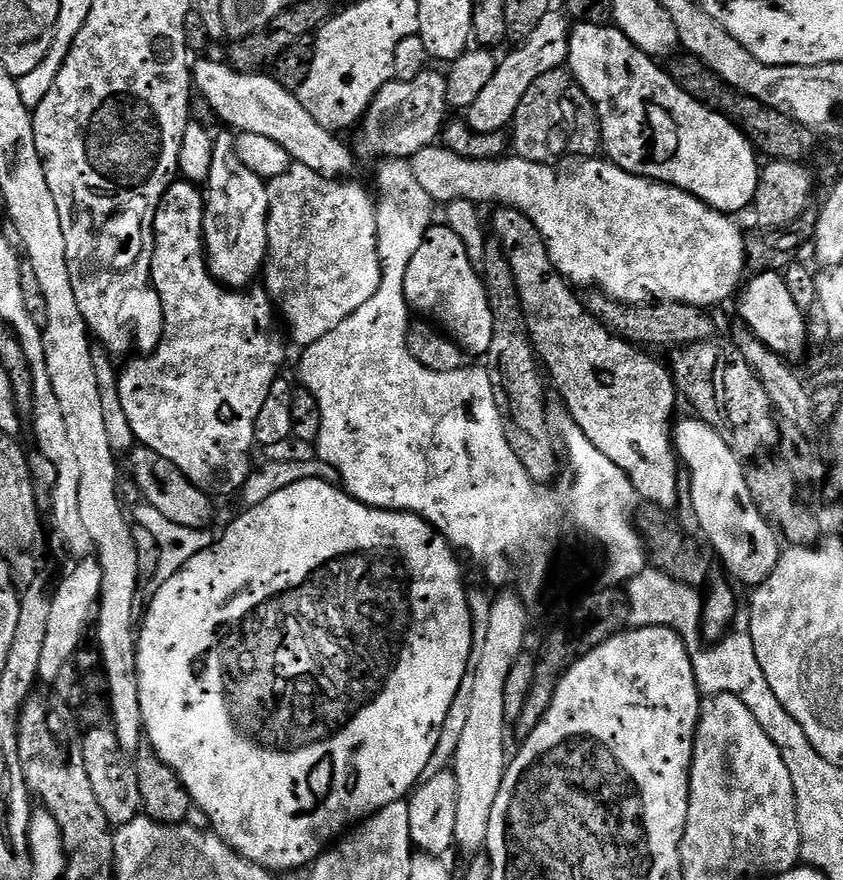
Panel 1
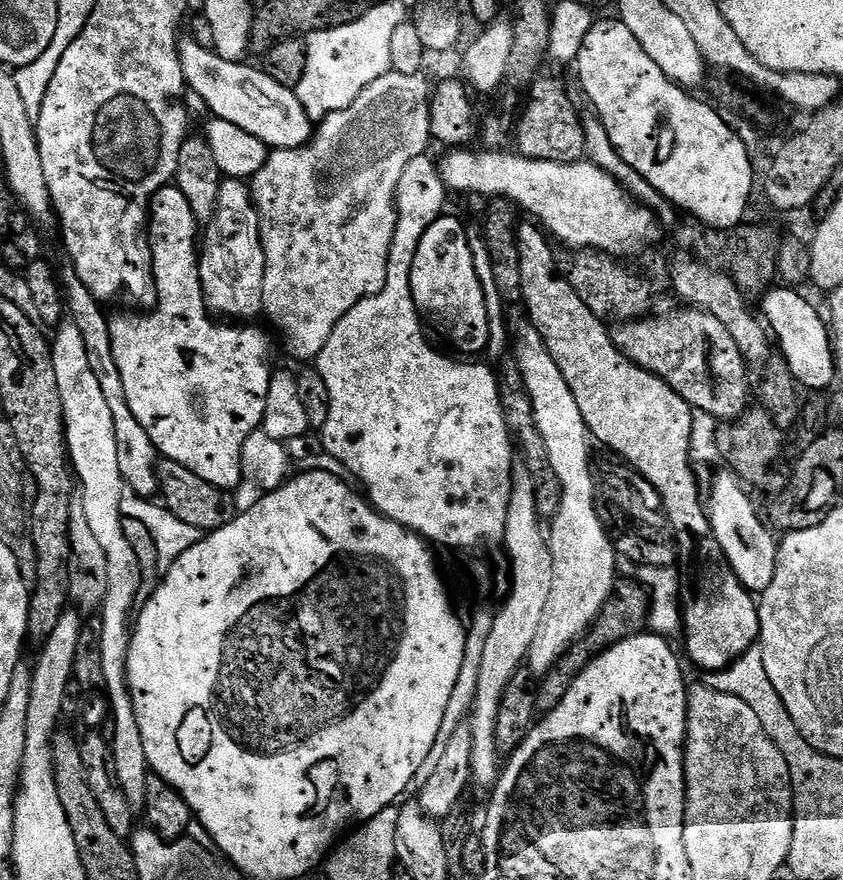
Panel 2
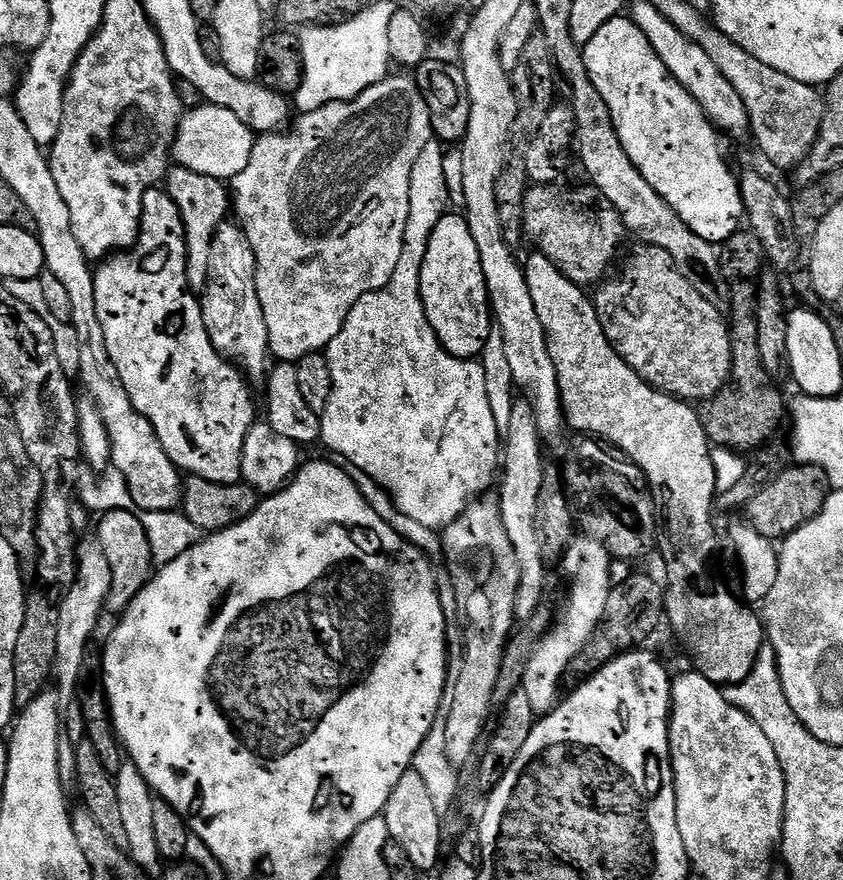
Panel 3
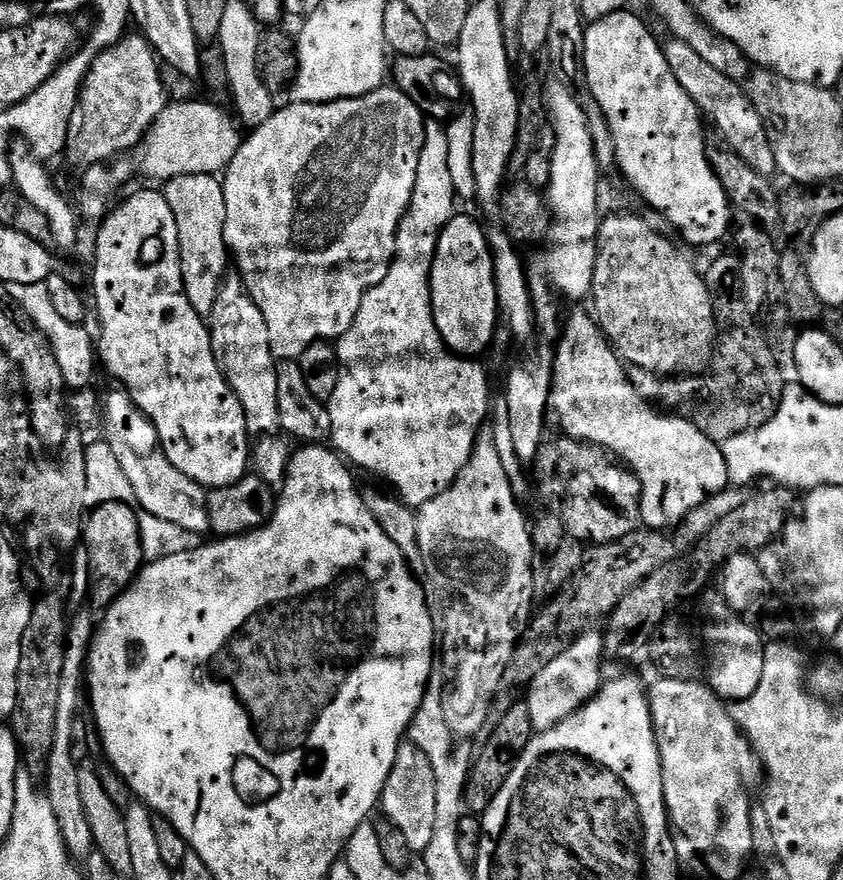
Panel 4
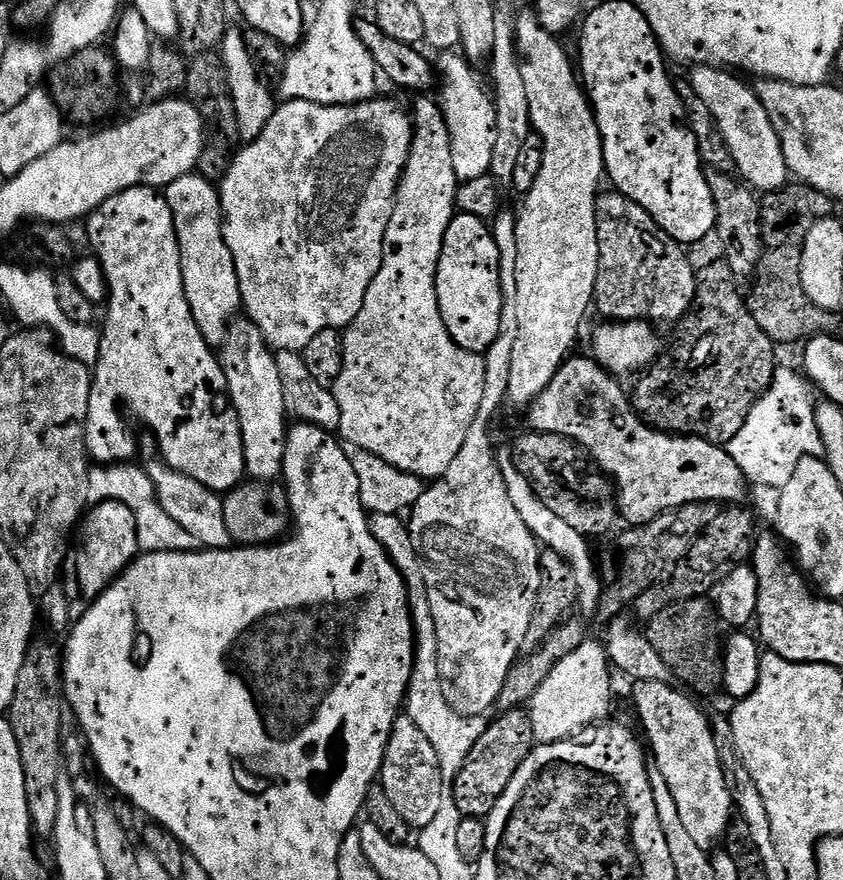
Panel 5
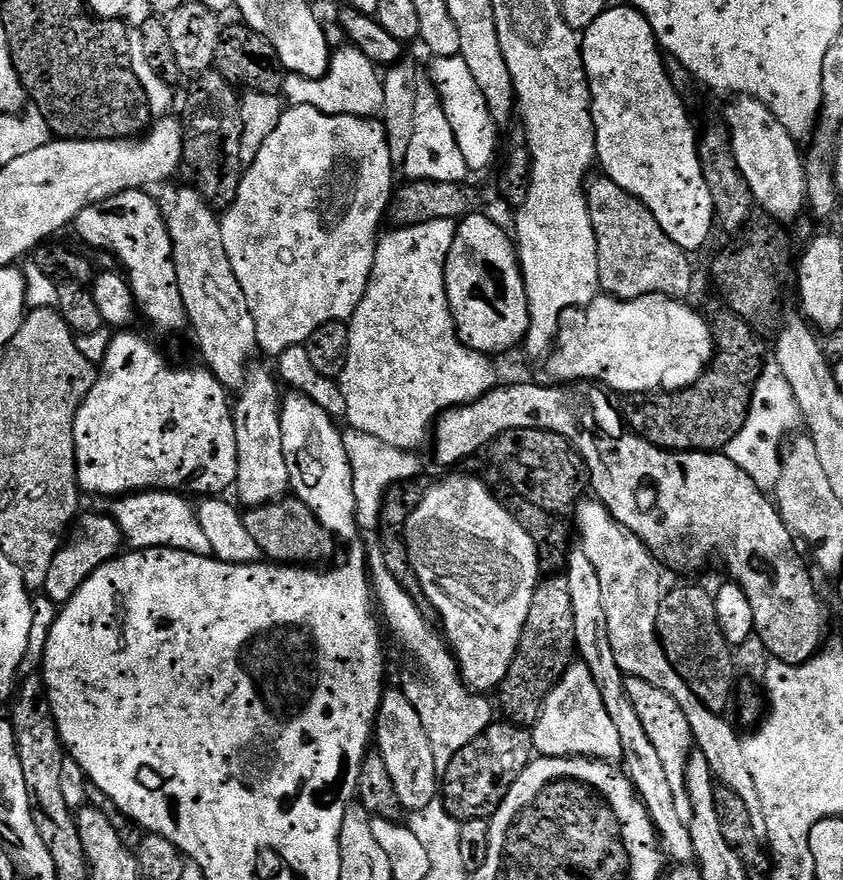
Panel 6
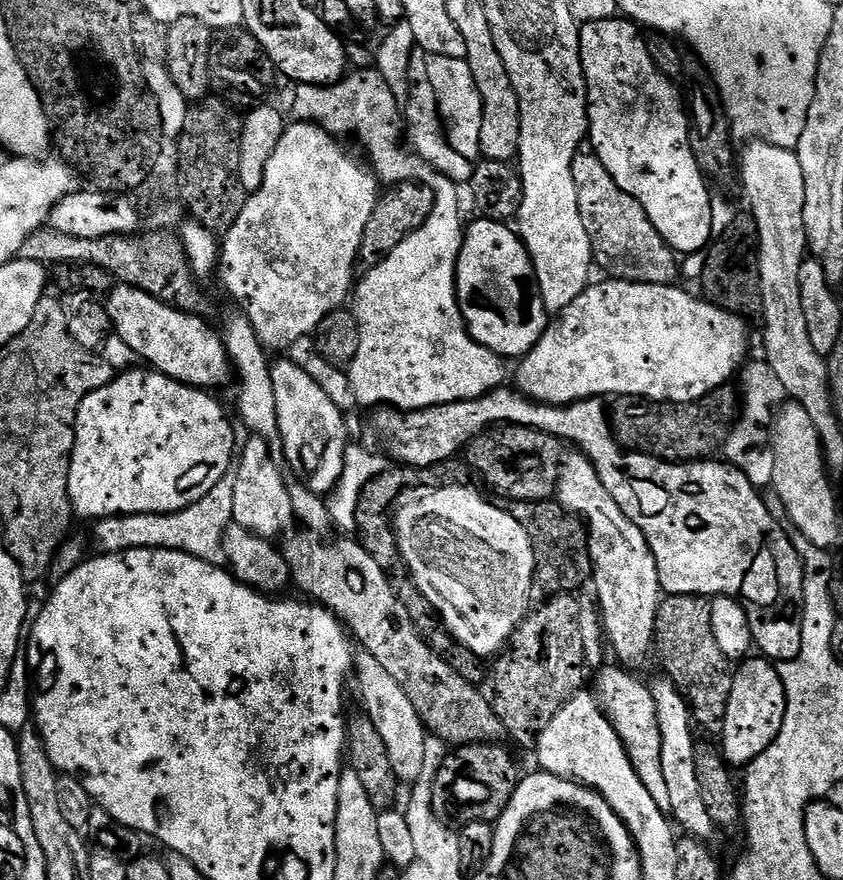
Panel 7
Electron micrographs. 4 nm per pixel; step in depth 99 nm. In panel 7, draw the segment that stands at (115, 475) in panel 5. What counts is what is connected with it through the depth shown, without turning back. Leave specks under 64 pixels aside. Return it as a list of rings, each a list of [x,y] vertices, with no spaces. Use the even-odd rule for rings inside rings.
[[[225,478],[218,482],[218,486],[214,486],[214,490],[210,490],[210,494],[206,494],[206,498],[202,498],[198,502],[194,502],[190,506],[186,506],[177,512],[170,514],[134,514],[133,516],[107,516],[105,520],[95,521],[96,528],[96,544],[101,553],[125,552],[131,548],[165,548],[166,550],[174,550],[175,552],[185,552],[194,558],[198,558],[207,564],[217,566],[225,563],[224,558],[224,532],[228,529],[228,525],[234,514],[234,479]]]

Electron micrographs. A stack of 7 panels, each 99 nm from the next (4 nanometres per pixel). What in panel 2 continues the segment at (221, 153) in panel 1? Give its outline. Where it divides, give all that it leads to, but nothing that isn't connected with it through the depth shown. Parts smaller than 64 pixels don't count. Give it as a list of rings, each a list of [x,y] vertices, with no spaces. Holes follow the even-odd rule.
[[[221,179],[220,193],[212,219],[202,232],[202,251],[199,253],[200,281],[204,291],[204,303],[213,317],[228,322],[252,322],[264,310],[264,279],[266,278],[266,254],[262,250],[262,234],[256,204],[252,201],[249,185],[242,180]]]

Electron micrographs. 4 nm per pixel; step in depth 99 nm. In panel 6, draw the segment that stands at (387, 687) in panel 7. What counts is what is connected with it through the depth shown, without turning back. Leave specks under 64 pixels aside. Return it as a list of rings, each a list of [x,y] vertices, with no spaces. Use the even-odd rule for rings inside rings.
[[[403,690],[396,692],[385,691],[380,698],[380,711],[376,713],[374,725],[374,744],[380,753],[380,757],[386,762],[386,770],[394,781],[394,790],[398,793],[398,802],[402,802],[405,813],[420,812],[426,806],[430,806],[432,800],[438,796],[438,771],[435,768],[435,758],[430,748],[430,740],[427,737],[425,727],[422,726],[418,713],[410,700],[406,698]]]

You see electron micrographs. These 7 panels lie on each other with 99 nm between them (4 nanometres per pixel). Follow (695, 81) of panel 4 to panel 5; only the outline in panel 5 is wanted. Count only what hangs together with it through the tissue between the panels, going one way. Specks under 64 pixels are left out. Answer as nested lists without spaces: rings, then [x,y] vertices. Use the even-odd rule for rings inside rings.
[[[696,66],[691,69],[690,81],[698,98],[710,108],[717,127],[720,128],[724,144],[728,148],[739,175],[757,193],[779,192],[789,183],[790,173],[784,150],[780,145],[780,135],[776,132],[768,112],[756,97],[755,91],[739,80],[739,75],[722,68]]]

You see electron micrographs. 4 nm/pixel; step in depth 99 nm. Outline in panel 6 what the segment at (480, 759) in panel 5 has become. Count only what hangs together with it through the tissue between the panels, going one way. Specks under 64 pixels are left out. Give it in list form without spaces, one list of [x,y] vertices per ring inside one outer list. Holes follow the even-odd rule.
[[[493,722],[484,733],[454,754],[449,768],[442,772],[442,801],[446,810],[461,822],[488,820],[500,808],[510,786],[518,782],[518,774],[522,774],[522,770],[526,770],[533,759],[532,734],[527,727],[511,722]]]

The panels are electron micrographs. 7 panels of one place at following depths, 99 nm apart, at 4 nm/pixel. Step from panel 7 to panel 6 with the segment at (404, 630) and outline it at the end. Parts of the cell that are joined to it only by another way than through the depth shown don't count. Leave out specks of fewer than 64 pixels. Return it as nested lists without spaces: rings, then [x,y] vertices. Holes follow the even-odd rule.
[[[295,496],[281,497],[269,504],[261,504],[259,508],[248,508],[243,513],[243,518],[246,530],[250,530],[254,542],[258,542],[261,553],[269,561],[278,564],[316,566],[324,552],[332,552],[336,548],[337,541],[333,533],[327,532],[310,510],[310,506],[306,506]]]

